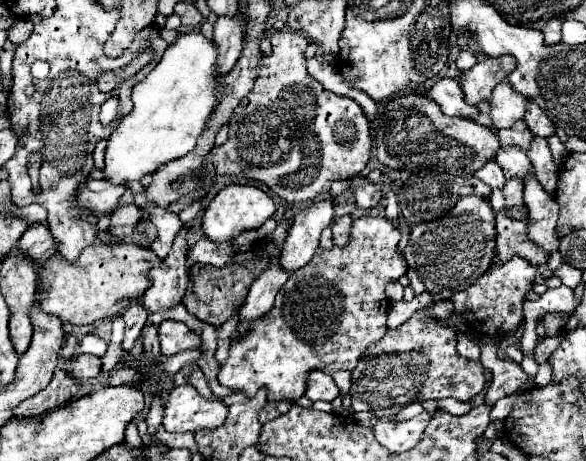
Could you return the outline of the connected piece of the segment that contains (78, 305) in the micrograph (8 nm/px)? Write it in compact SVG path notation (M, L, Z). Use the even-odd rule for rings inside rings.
M127 242L121 246L91 244L81 252L75 264L67 264L63 256L55 254L39 270L39 280L47 284L43 312L55 314L63 322L77 326L113 318L121 314L133 300L145 294L145 290L151 286L149 270L155 266L163 266L163 260L159 260L151 248L141 248Z

